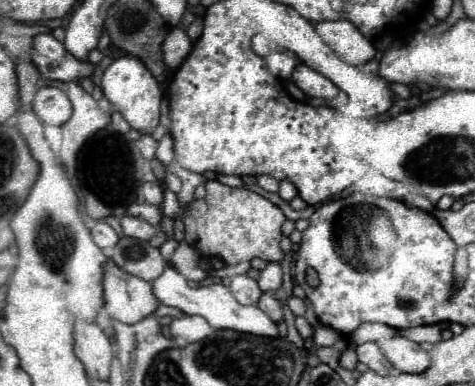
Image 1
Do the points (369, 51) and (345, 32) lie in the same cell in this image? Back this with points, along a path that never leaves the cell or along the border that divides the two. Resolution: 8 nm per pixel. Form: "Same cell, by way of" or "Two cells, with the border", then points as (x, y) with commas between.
Same cell, by way of (355, 43)

